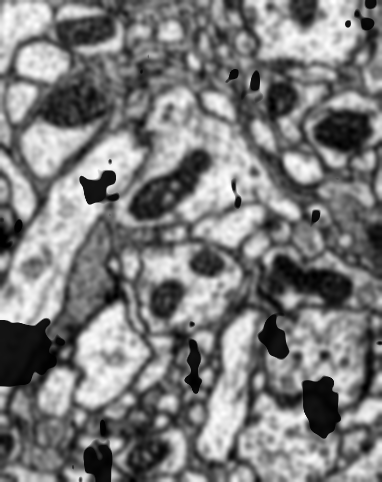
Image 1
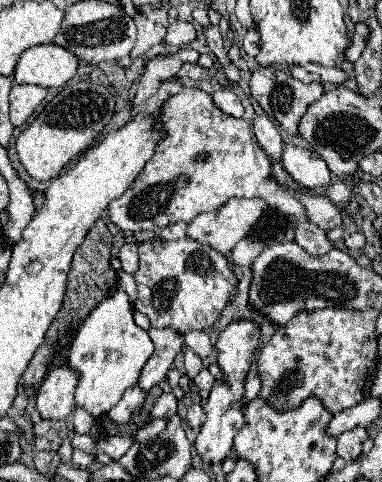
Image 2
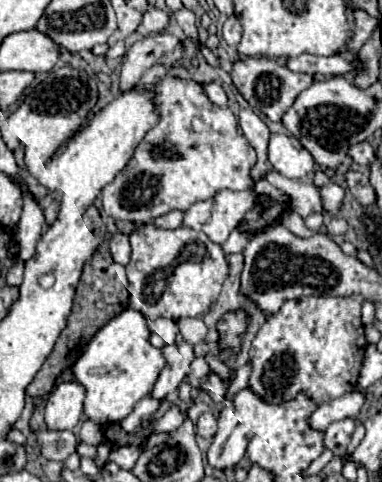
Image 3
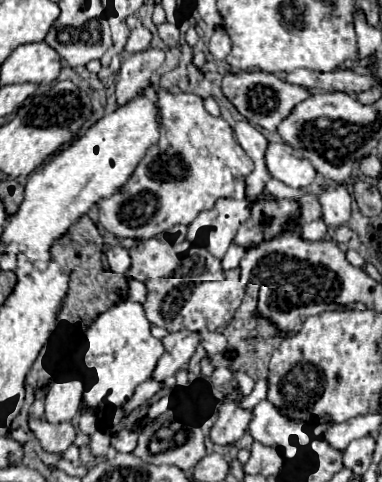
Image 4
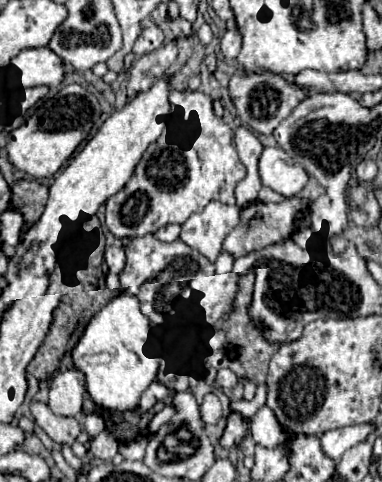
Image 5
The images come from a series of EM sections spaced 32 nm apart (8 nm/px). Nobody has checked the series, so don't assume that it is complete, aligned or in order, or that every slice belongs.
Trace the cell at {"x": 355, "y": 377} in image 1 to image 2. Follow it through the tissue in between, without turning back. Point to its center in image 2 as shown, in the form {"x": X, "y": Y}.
{"x": 329, "y": 354}

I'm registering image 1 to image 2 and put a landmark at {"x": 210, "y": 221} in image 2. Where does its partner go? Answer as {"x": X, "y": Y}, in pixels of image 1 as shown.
{"x": 215, "y": 223}

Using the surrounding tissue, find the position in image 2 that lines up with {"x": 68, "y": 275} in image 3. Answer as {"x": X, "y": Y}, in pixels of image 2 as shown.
{"x": 57, "y": 261}

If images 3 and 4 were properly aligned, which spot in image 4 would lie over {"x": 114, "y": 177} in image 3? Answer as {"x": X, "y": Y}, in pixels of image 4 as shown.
{"x": 112, "y": 193}

